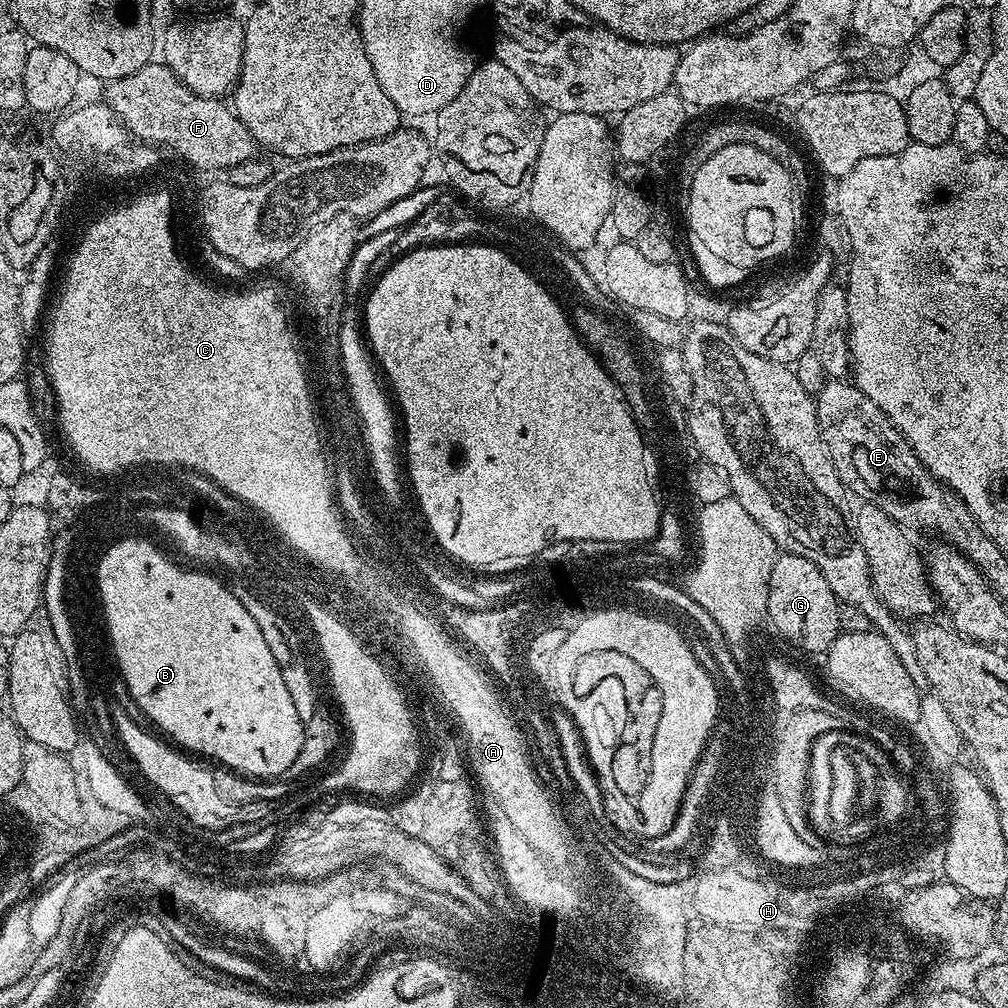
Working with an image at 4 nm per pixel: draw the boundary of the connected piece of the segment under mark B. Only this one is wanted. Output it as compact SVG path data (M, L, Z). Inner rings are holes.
M122 546L106 557L106 566L101 569L101 585L102 592L108 599L109 621L114 626L116 636L114 654L118 654L118 659L124 664L124 671L119 674L122 682L128 687L133 702L165 732L160 731L169 741L175 742L181 749L192 754L201 752L202 755L209 756L209 761L248 778L276 778L276 764L290 764L298 758L303 746L303 741L298 740L298 729L302 723L298 712L294 710L294 701L286 691L286 682L282 682L282 670L278 662L274 662L274 654L270 654L270 646L266 646L266 638L258 622L254 622L244 601L234 595L231 587L227 583L216 584L215 578L204 572L187 572L185 568L165 564L161 549L152 551L147 546Z

